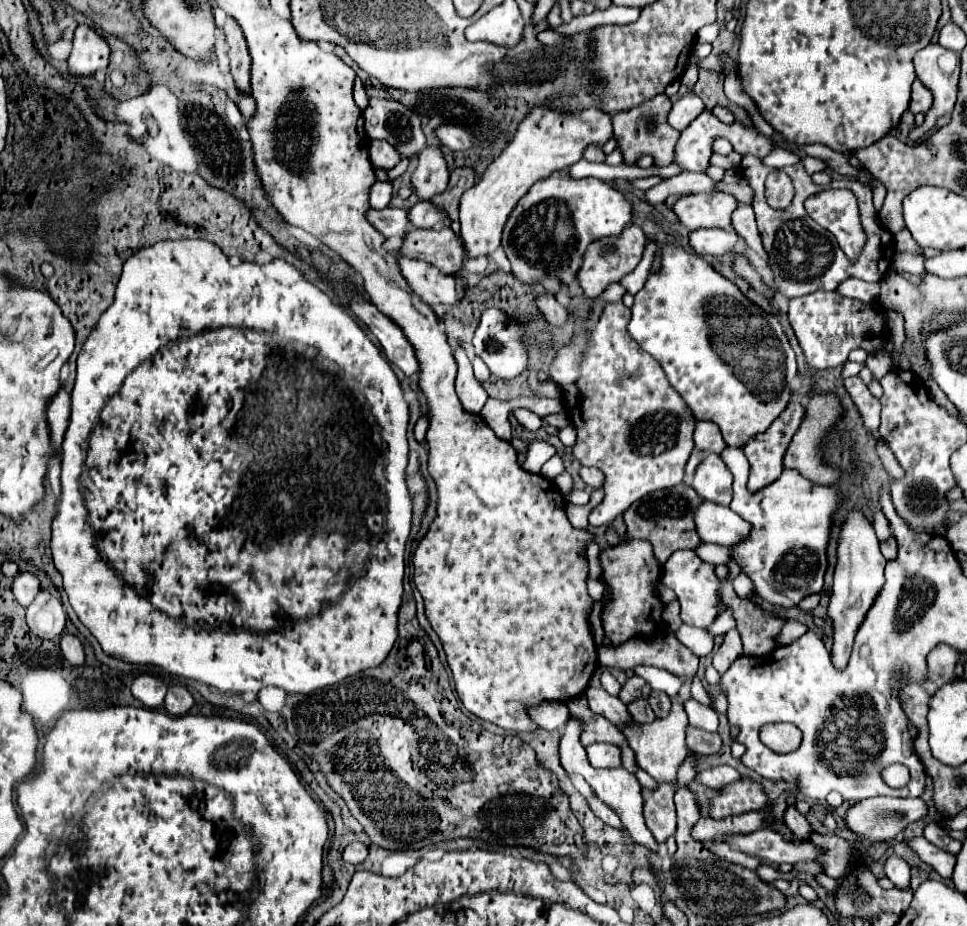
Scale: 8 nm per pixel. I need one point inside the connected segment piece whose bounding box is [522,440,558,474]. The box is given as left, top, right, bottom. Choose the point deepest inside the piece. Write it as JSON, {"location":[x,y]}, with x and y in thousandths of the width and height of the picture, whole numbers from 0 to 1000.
{"location":[556,488]}

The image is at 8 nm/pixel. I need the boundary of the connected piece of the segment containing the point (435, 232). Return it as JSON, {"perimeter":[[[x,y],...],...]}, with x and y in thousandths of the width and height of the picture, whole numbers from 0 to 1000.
{"perimeter":[[[428,246],[420,253],[414,274],[438,281],[463,296],[472,296],[482,279],[480,261],[476,261],[476,255],[467,246]]]}

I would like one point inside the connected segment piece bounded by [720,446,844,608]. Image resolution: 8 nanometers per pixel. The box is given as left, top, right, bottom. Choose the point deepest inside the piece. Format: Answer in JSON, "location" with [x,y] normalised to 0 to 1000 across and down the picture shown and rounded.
{"location":[812,599]}

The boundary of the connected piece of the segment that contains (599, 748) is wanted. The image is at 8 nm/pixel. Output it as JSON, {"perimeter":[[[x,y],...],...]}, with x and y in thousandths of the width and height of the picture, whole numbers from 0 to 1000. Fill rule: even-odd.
{"perimeter":[[[612,803],[606,808],[606,812],[614,829],[639,829],[643,825],[641,810],[633,803]]]}

